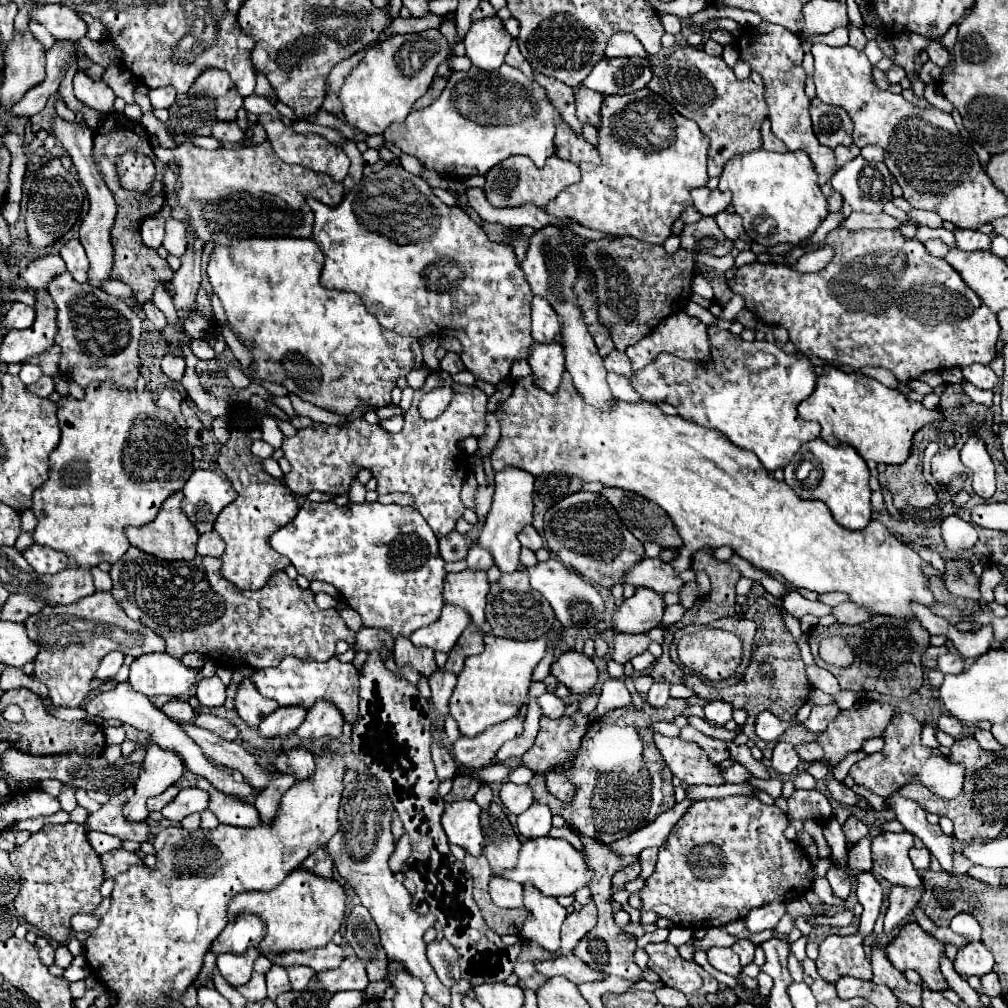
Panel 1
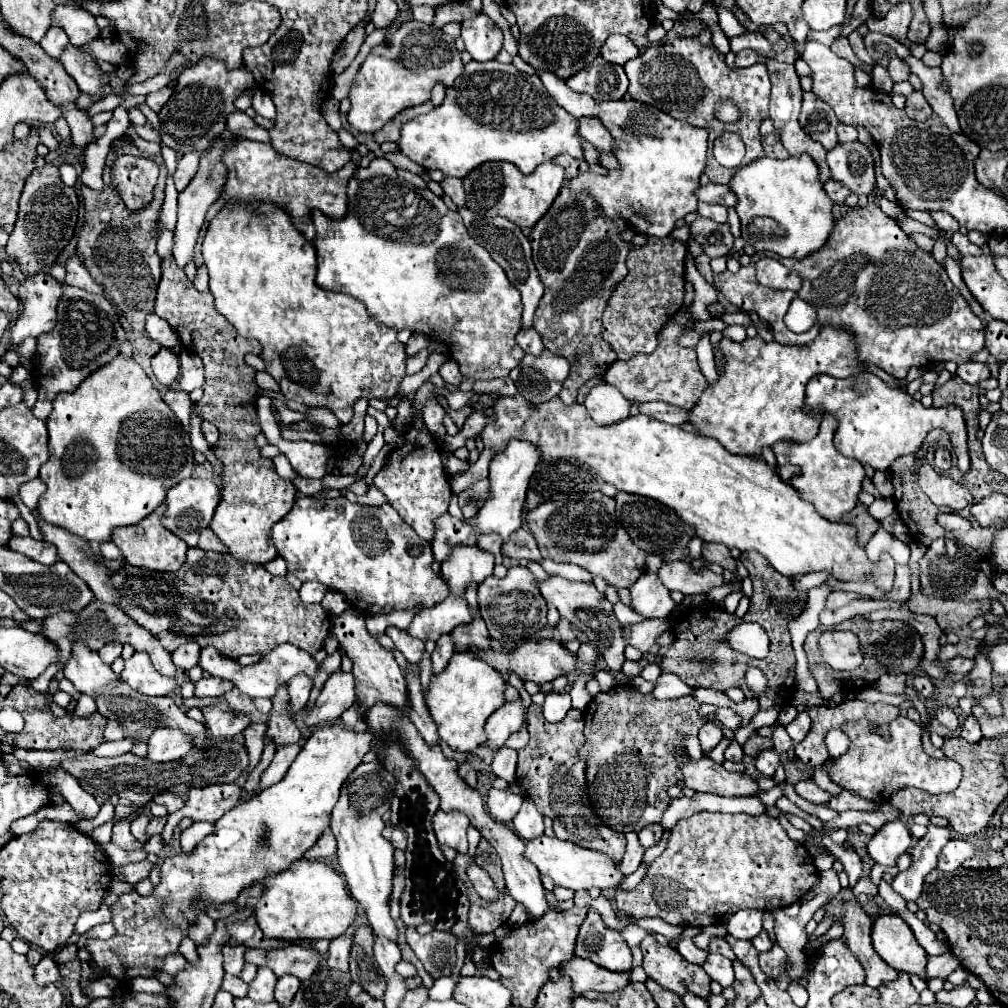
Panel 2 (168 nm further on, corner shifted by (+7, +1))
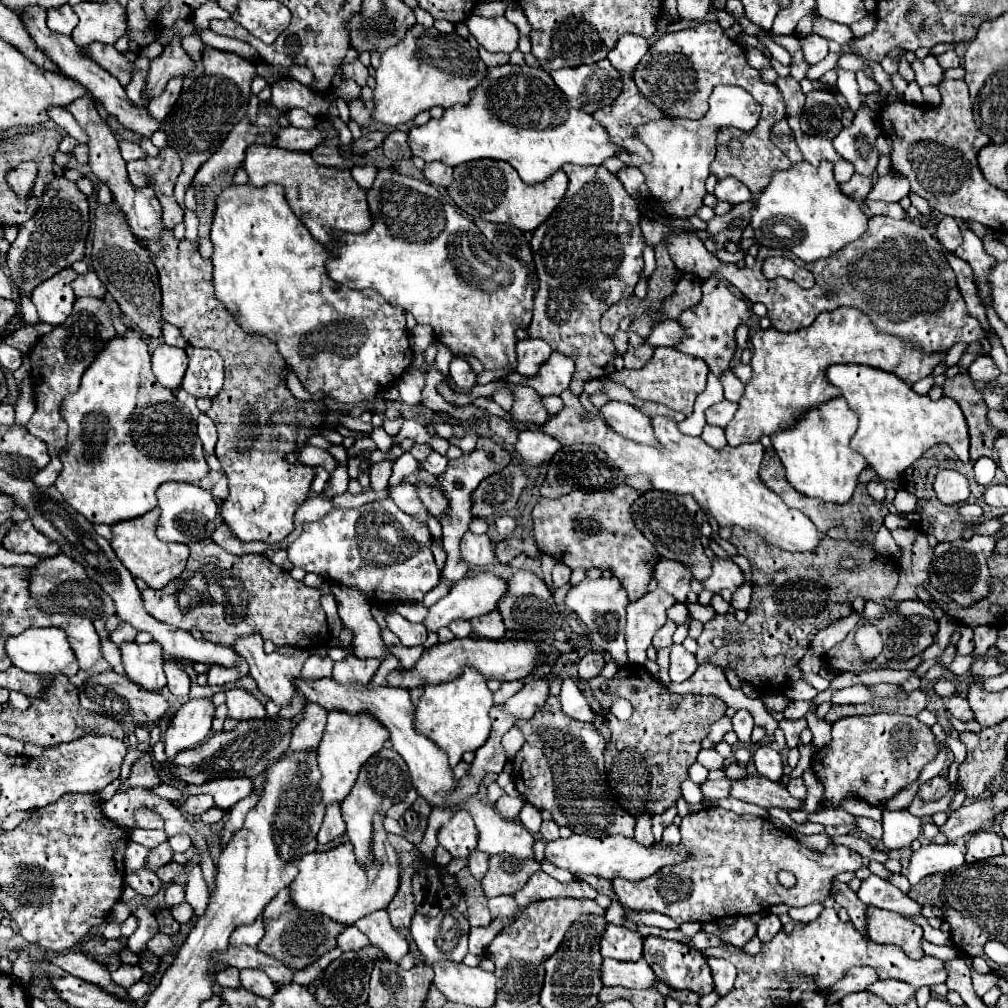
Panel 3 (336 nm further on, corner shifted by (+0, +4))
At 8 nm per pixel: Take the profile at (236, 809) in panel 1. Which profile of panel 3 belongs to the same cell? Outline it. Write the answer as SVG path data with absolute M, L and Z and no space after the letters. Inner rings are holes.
M210 780L210 784L202 784L202 788L188 786L186 790L190 794L210 794L216 802L216 808L230 810L238 800L252 792L252 780Z

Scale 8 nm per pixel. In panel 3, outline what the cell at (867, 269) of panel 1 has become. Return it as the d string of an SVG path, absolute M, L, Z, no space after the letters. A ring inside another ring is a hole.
M868 216L866 232L832 256L806 264L796 258L794 262L798 266L804 266L814 274L816 284L810 290L802 290L796 282L786 278L766 280L762 276L762 262L772 252L764 246L760 248L754 268L738 268L736 264L724 264L710 254L696 234L670 234L666 242L670 258L682 272L696 274L702 280L720 274L750 302L762 302L768 308L772 326L782 332L796 332L810 326L824 310L850 306L864 312L880 332L918 346L928 354L948 352L956 342L968 344L986 338L980 322L966 310L966 302L954 282L954 274L942 254L940 242L932 238L924 226L914 224L908 218L894 220L888 216Z

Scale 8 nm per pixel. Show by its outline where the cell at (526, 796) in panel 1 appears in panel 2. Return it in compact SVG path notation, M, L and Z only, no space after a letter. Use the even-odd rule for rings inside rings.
M491 789L487 797L489 815L501 823L509 823L517 815L521 803L523 803L521 795L515 795L503 789Z

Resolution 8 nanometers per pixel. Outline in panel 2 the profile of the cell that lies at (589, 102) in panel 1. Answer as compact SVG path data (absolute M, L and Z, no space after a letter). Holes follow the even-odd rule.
M581 117L579 119L579 133L601 153L613 153L613 139L611 133L603 127L603 123L599 119L591 119L591 117Z

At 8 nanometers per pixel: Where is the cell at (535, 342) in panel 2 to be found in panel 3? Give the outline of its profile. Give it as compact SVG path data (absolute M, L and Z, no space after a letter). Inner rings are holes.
M526 338L526 340L518 340L516 352L518 352L516 372L520 372L522 376L534 376L538 372L538 366L550 358L552 348L544 340Z

